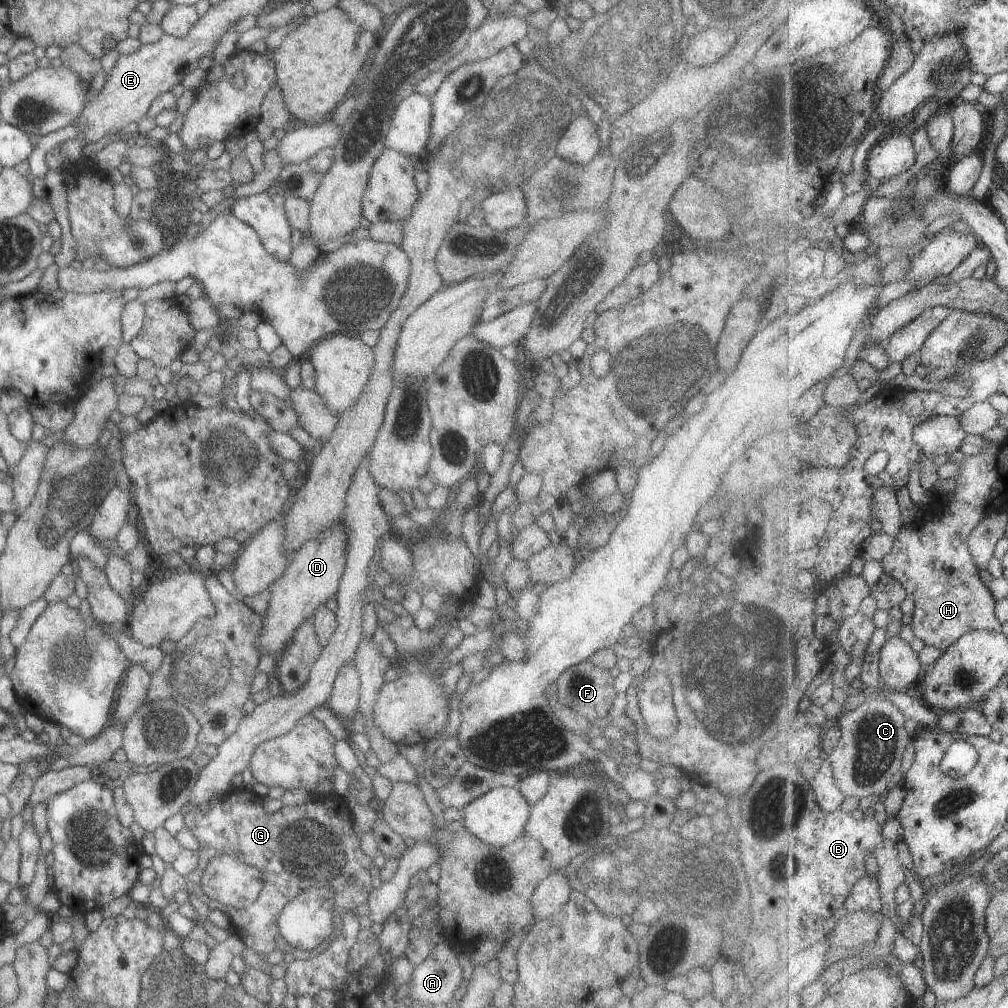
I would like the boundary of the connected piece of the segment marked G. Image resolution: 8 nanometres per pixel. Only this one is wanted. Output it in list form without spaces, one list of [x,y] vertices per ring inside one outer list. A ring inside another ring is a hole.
[[[228,791],[224,796],[217,797],[216,802],[209,806],[207,812],[200,812],[195,805],[185,804],[180,813],[183,817],[183,826],[197,839],[198,848],[196,867],[186,875],[178,875],[171,866],[164,864],[164,871],[158,889],[161,894],[172,902],[173,894],[177,890],[185,890],[189,895],[203,897],[200,890],[200,876],[205,865],[217,855],[233,855],[245,864],[257,867],[260,870],[263,888],[257,898],[245,908],[236,909],[221,904],[215,899],[204,898],[209,910],[216,908],[228,916],[231,931],[243,942],[245,948],[255,951],[264,959],[272,950],[282,953],[290,952],[295,959],[310,959],[322,953],[327,948],[327,942],[339,934],[341,917],[344,912],[351,911],[358,904],[365,902],[371,892],[371,877],[369,869],[372,859],[363,854],[357,838],[357,831],[352,824],[349,810],[339,810],[335,804],[330,809],[324,809],[323,802],[305,800],[298,805],[282,805],[279,810],[266,813],[262,803],[254,794],[245,791]],[[321,876],[333,876],[333,884],[329,887],[334,892],[332,906],[332,923],[334,933],[323,944],[313,950],[302,951],[285,944],[279,934],[276,920],[284,904],[287,904],[296,894],[306,888],[313,887],[313,882],[321,882]],[[353,879],[351,884],[347,880]],[[264,926],[267,932],[255,932],[255,929]]]

